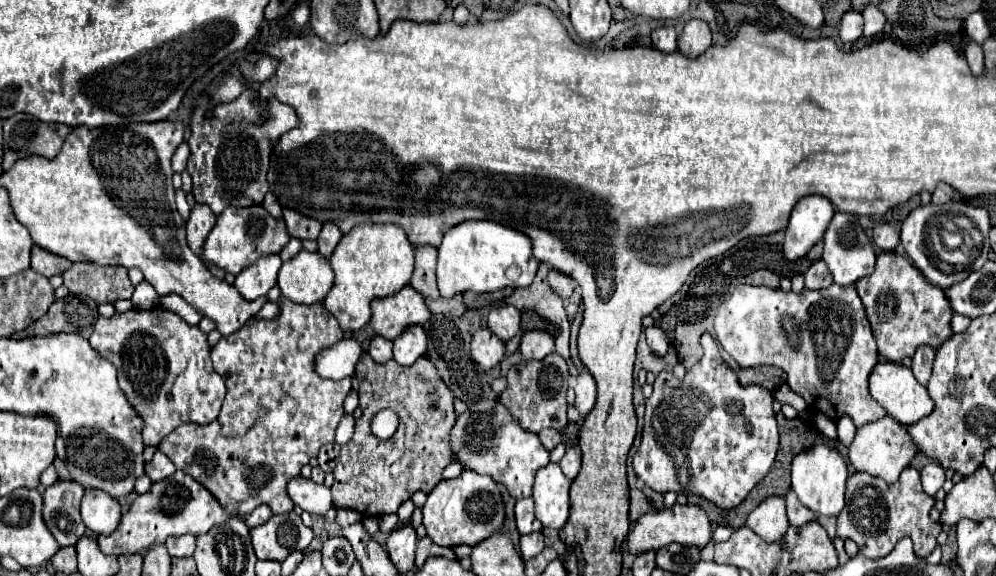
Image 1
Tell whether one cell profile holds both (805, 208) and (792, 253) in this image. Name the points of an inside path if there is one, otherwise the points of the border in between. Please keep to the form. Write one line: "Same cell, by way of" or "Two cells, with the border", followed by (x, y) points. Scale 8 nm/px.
Same cell, by way of (808, 233)

